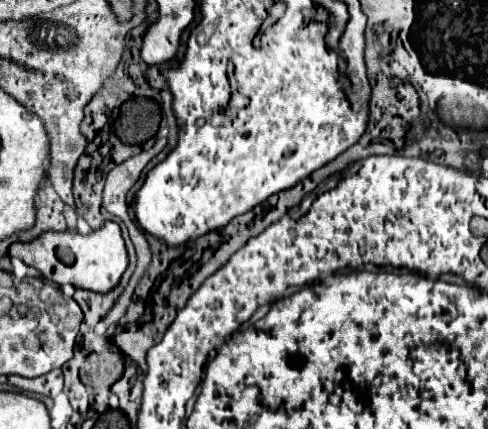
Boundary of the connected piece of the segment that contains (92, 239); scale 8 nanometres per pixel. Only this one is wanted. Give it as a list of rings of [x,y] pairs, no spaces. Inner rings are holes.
[[[104,222],[98,230],[92,230],[90,234],[78,234],[78,232],[44,232],[32,242],[16,242],[8,250],[10,256],[22,258],[24,264],[36,268],[42,272],[42,276],[54,284],[72,284],[74,288],[94,290],[94,292],[106,292],[120,282],[120,276],[124,274],[128,266],[128,256],[124,248],[124,240],[120,236],[120,226],[116,222]],[[56,246],[68,246],[74,254],[72,264],[64,264],[56,258]]]

